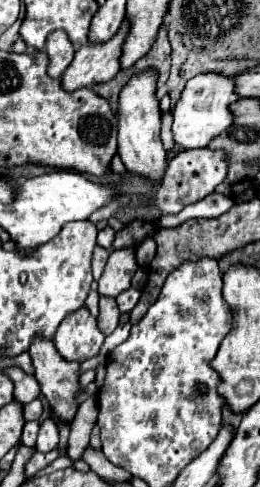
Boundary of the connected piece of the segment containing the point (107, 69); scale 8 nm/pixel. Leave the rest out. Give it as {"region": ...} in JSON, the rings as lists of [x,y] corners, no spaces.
{"region":[[[124,18],[122,28],[106,44],[84,44],[76,50],[72,64],[62,76],[64,90],[72,92],[76,88],[92,88],[98,82],[108,82],[120,70],[122,44],[126,42],[126,30],[130,20]]]}

